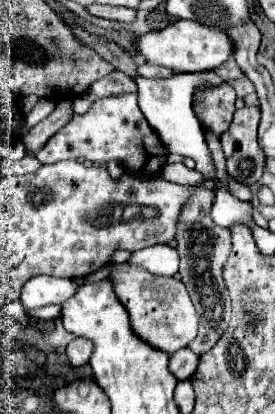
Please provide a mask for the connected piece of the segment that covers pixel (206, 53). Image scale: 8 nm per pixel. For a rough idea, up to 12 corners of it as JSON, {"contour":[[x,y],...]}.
{"contour":[[192,20],[136,38],[148,64],[204,72],[232,52],[226,34]]}

